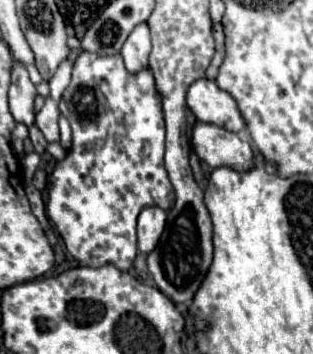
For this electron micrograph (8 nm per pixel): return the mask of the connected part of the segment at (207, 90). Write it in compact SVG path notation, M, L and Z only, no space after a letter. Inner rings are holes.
M197 79L187 89L187 107L195 119L225 127L227 131L243 129L243 117L237 109L235 99L217 87L211 79Z

